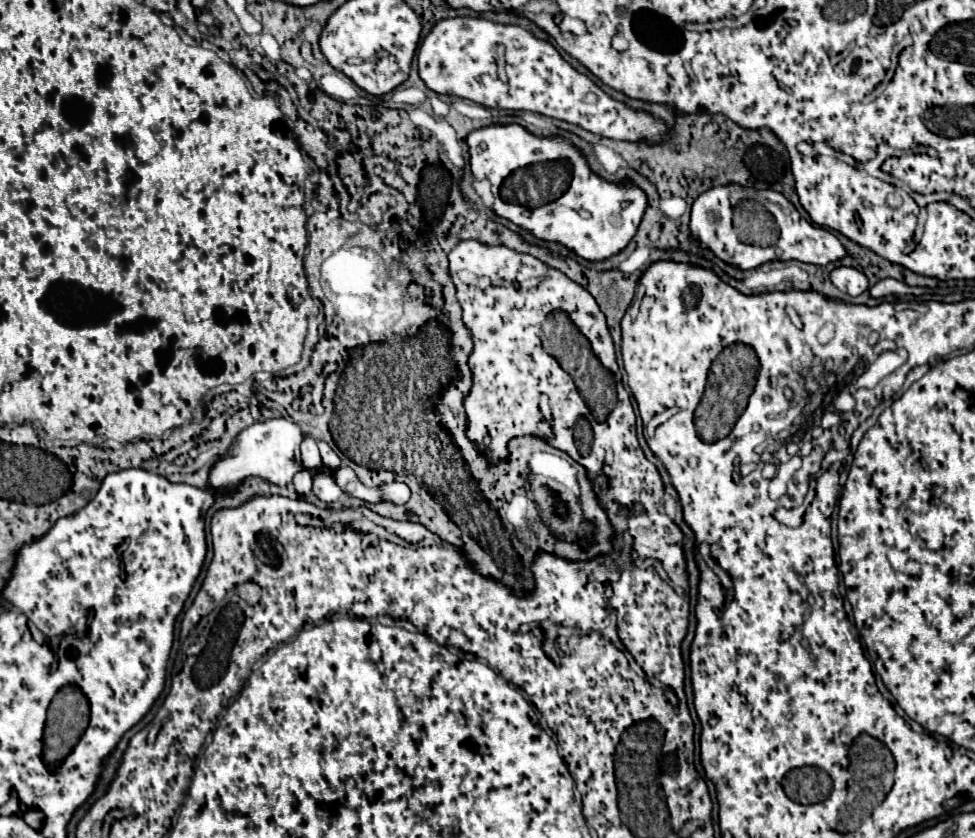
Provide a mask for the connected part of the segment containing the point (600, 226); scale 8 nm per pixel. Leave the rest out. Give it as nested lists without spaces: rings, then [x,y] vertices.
[[[510,124],[510,126],[486,126],[486,128],[480,128],[480,130],[474,130],[474,132],[468,134],[466,144],[468,144],[470,170],[472,170],[474,180],[490,180],[490,184],[492,184],[492,194],[494,194],[494,204],[490,206],[492,212],[494,212],[496,216],[506,218],[506,220],[510,220],[512,224],[516,224],[516,226],[528,230],[534,238],[546,240],[546,242],[554,242],[554,244],[562,244],[562,246],[566,246],[568,250],[572,250],[576,256],[580,256],[580,258],[584,258],[584,260],[588,260],[588,262],[602,262],[602,260],[606,260],[606,258],[610,258],[610,256],[622,252],[622,250],[628,246],[628,242],[632,240],[632,236],[636,234],[636,228],[638,228],[638,224],[640,224],[640,220],[642,220],[642,214],[644,214],[644,210],[646,210],[646,194],[644,194],[640,188],[632,186],[632,184],[620,184],[620,186],[618,186],[618,184],[610,184],[610,182],[602,180],[600,176],[596,176],[596,174],[588,168],[586,158],[580,156],[580,152],[578,152],[568,140],[564,140],[564,138],[538,138],[538,136],[526,132],[522,126]]]

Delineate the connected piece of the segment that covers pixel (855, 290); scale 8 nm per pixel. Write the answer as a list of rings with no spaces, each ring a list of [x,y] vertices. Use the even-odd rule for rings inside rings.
[[[836,268],[836,270],[832,270],[830,278],[832,278],[832,284],[838,290],[842,290],[842,292],[846,292],[850,296],[856,296],[856,294],[862,294],[864,290],[868,290],[866,278],[862,274],[858,274],[858,272],[850,270],[850,268]]]

